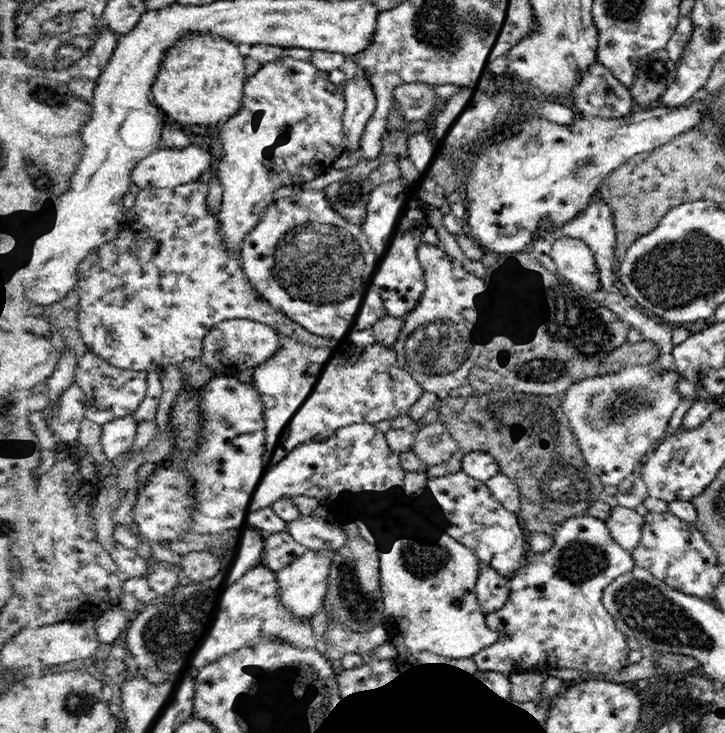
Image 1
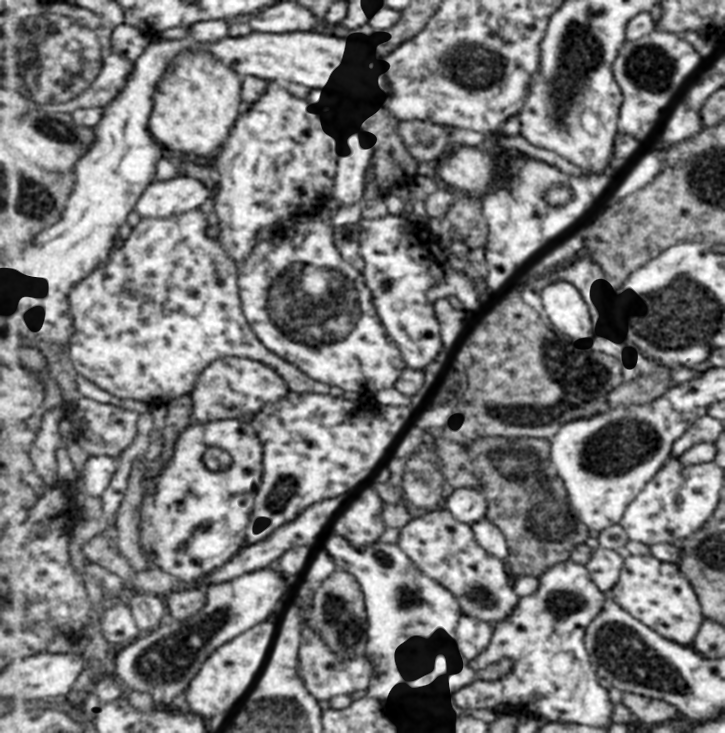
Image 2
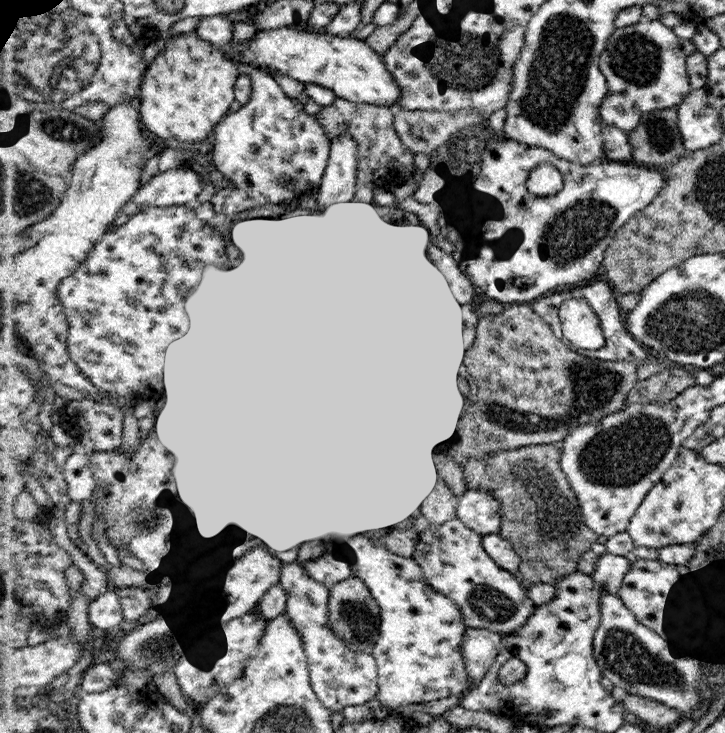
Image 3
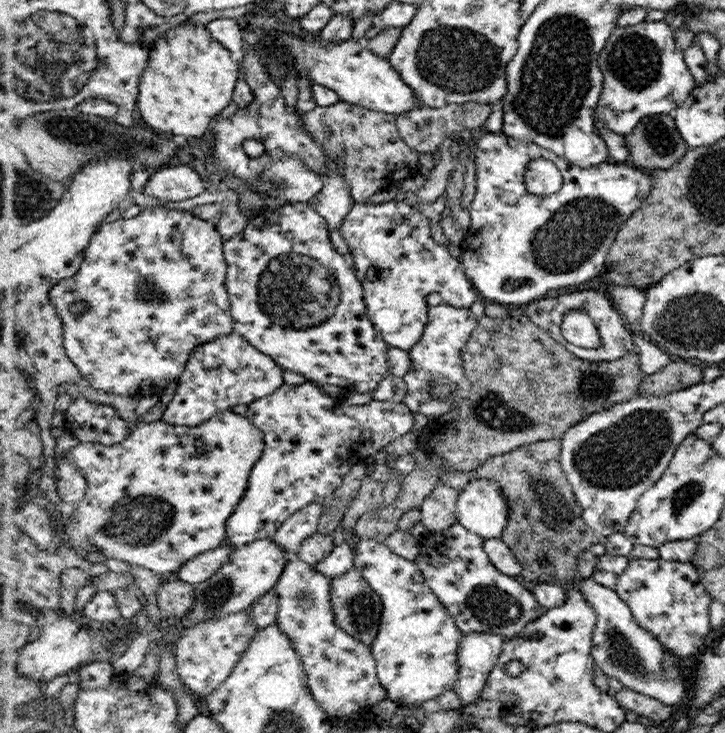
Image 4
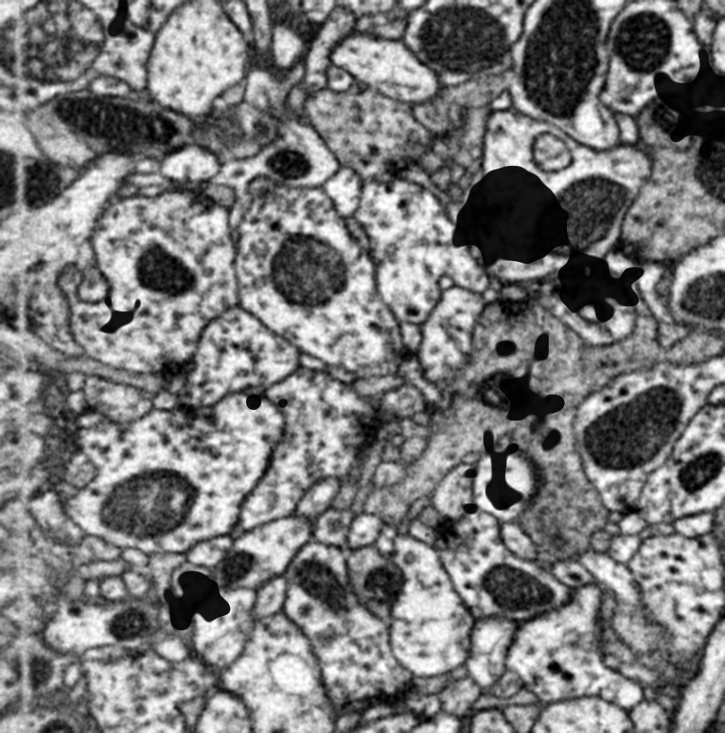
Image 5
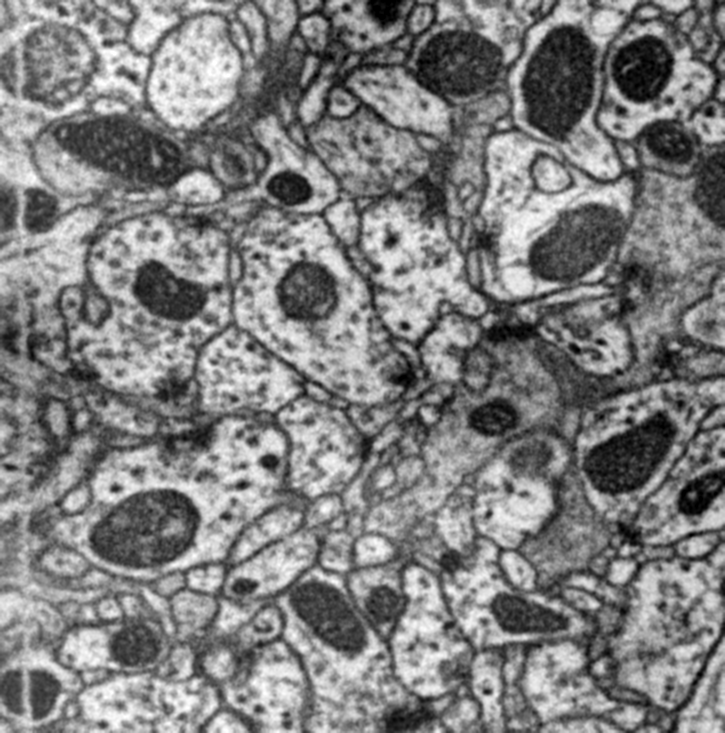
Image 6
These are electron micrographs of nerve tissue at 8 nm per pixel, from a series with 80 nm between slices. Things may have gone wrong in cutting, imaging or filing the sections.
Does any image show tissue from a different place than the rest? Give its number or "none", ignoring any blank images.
none

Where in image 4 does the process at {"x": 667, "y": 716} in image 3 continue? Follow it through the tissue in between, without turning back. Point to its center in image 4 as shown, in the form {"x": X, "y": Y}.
{"x": 649, "y": 708}

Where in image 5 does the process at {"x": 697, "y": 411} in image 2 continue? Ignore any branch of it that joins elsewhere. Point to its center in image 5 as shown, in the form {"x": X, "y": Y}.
{"x": 625, "y": 432}

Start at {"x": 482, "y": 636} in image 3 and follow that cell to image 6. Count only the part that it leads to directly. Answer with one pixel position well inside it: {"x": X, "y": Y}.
{"x": 486, "y": 678}

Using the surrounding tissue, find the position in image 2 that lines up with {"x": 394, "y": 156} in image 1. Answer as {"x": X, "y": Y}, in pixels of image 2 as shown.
{"x": 391, "y": 198}

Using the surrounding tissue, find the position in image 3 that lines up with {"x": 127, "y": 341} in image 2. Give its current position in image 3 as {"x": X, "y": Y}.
{"x": 120, "y": 336}

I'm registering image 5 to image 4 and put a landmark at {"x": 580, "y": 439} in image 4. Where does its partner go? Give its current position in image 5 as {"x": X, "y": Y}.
{"x": 594, "y": 418}

